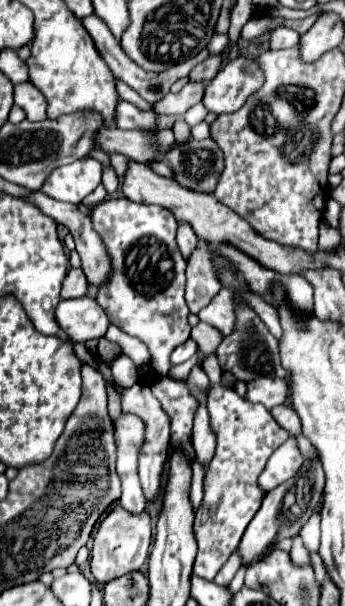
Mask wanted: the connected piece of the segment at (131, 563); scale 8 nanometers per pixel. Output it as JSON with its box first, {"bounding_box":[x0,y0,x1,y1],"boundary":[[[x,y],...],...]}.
{"bounding_box":[90,506,152,584],"boundary":[[[114,506],[110,514],[98,524],[92,536],[94,546],[92,546],[92,556],[90,556],[90,570],[94,578],[100,584],[106,584],[128,572],[140,570],[148,558],[150,540],[152,540],[152,526],[150,526],[148,512],[142,512],[142,516],[130,516],[120,506]]]}

